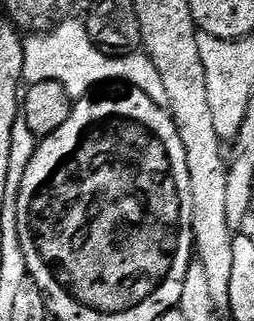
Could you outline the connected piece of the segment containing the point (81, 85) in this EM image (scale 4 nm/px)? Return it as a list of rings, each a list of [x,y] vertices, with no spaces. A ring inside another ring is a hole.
[[[74,17],[67,18],[45,33],[31,34],[23,42],[22,48],[24,49],[22,78],[27,84],[56,81],[64,85],[64,89],[68,89],[71,99],[77,101],[91,89],[102,85],[97,83],[102,83],[105,79],[114,79],[110,81],[125,81],[131,87],[139,87],[141,91],[148,93],[148,97],[152,97],[157,107],[166,107],[166,94],[164,85],[160,82],[160,73],[156,73],[156,65],[152,65],[152,61],[146,58],[145,54],[126,53],[121,57],[115,57],[107,53],[90,40],[85,22],[78,20],[77,23]]]

